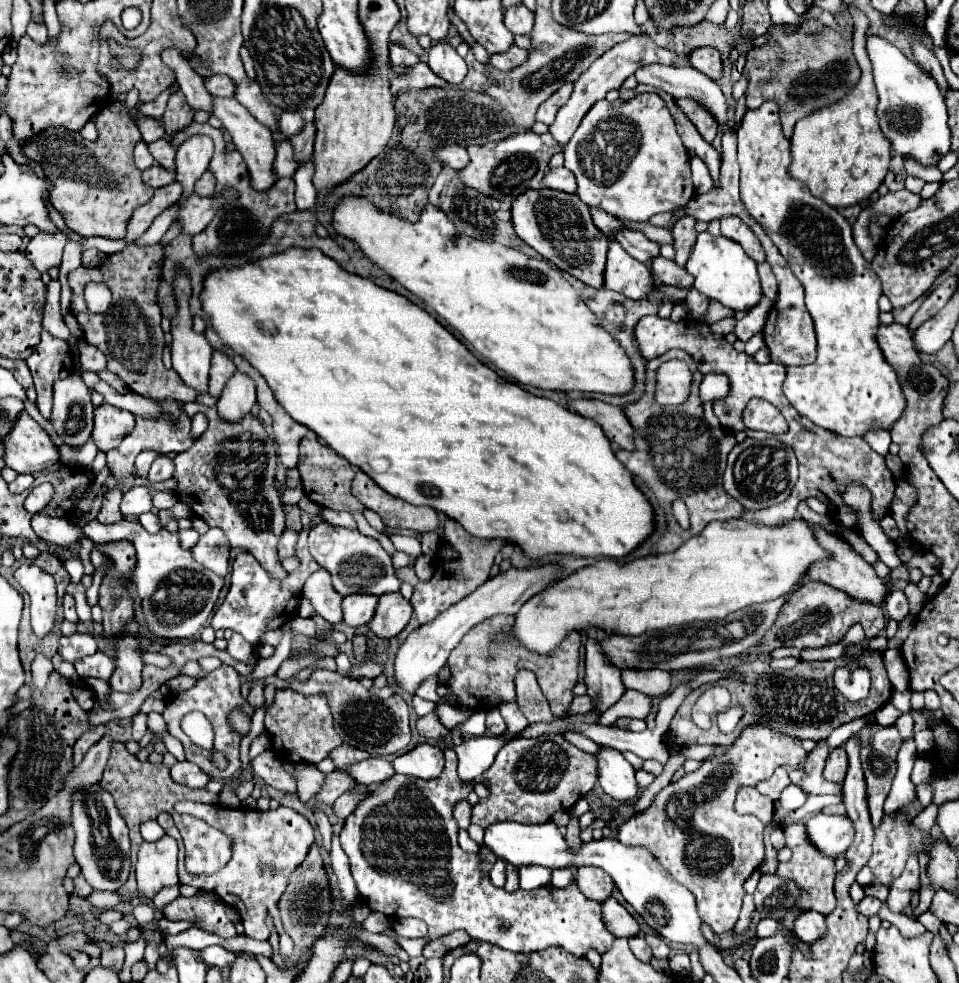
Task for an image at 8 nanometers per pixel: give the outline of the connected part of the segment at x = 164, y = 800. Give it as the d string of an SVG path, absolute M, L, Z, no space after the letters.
M113 742L113 750L109 756L109 762L105 766L103 778L101 778L103 788L107 788L117 802L117 808L125 816L125 822L131 830L131 840L133 840L133 854L137 854L139 846L143 844L139 826L145 820L155 820L161 812L175 812L173 804L179 800L193 800L193 802L205 802L205 804L217 804L219 796L207 790L191 790L187 786L179 786L171 780L169 768L167 766L155 766L151 762L141 762L137 756L129 754L123 742Z

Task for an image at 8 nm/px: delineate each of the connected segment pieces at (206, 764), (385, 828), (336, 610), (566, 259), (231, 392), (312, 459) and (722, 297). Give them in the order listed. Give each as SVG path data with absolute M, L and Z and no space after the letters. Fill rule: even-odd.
M221 664L217 670L213 670L213 672L207 674L205 678L201 678L191 690L179 692L179 694L175 694L173 698L169 698L169 700L167 700L167 706L165 706L165 710L163 710L163 718L165 718L165 722L167 722L167 730L169 730L171 736L175 736L175 738L179 738L179 740L183 742L187 760L193 762L193 764L197 764L205 774L209 774L209 776L213 776L213 778L233 778L233 776L241 770L241 760L239 760L239 742L241 742L241 738L239 738L239 734L233 732L233 728L229 728L227 712L229 712L231 708L235 708L235 706L243 706L243 710L251 716L253 710L251 710L251 708L245 704L245 700L241 698L239 686L241 686L241 684L239 684L239 674L237 674L231 666ZM191 710L203 712L203 714L207 716L207 720L213 724L213 730L215 730L215 746L213 746L213 750L223 752L223 754L227 756L227 768L223 768L223 770L217 768L217 766L213 764L211 756L209 756L209 750L203 750L203 748L195 746L195 744L185 736L185 732L181 730L179 722L181 722L181 718L183 718L187 712L191 712Z
M445 750L445 768L443 772L433 778L433 780L423 780L423 778L417 778L417 776L407 776L407 774L395 774L391 776L389 780L385 780L371 796L367 796L365 800L361 800L355 808L353 814L347 816L345 824L343 824L343 830L341 830L341 846L345 850L345 854L349 856L349 862L351 862L351 874L355 878L355 884L357 884L357 890L359 894L367 900L367 906L371 910L379 910L383 914L387 914L389 918L407 918L407 916L413 916L413 918L421 918L427 922L429 926L429 934L431 934L431 940L435 938L441 938L443 934L447 932L453 932L453 930L465 930L469 932L471 938L479 938L479 940L485 940L489 944L495 944L499 948L505 948L505 950L511 950L511 952L535 952L535 950L545 950L549 946L559 946L567 952L571 952L573 956L585 956L589 950L597 950L599 954L605 954L613 942L615 942L615 936L611 936L611 932L605 928L603 920L601 920L601 904L595 902L595 900L589 900L585 898L581 892L579 892L579 886L577 882L571 882L567 888L557 888L557 886L551 886L551 884L545 884L545 886L539 886L535 890L515 890L515 892L507 892L505 888L495 888L489 880L489 876L481 874L479 870L479 856L475 853L463 852L457 844L457 824L453 820L453 804L455 800L461 800L463 796L467 796L469 792L473 790L473 782L471 784L465 784L461 786L459 784L459 776L457 776L457 756L455 756L455 750ZM499 926L507 926L507 932L499 932Z
M319 568L315 574L307 578L303 586L303 596L311 600L315 612L323 616L327 622L343 620L343 610L341 610L343 596L333 588L331 574L325 568Z
M531 188L513 200L511 216L517 236L541 256L545 256L545 260L555 264L559 270L571 268L569 274L587 286L603 286L603 264L609 240L593 224L591 210L579 200L577 194L567 194L551 188Z
M237 372L225 386L221 398L217 400L217 412L223 422L241 422L255 406L255 384L249 376Z
M303 438L299 442L299 464L297 470L301 474L303 480L303 490L307 494L307 498L323 508L331 508L331 510L347 510L347 512L363 512L365 506L359 504L359 500L353 498L349 484L355 476L351 464L339 456L335 450L331 450L329 446L325 448L325 444L321 444L319 440L309 440Z
M707 230L697 236L697 242L687 260L687 272L695 278L695 288L711 300L721 302L733 310L749 310L761 298L761 284L757 274L757 264L747 256L741 244L725 236L711 236Z

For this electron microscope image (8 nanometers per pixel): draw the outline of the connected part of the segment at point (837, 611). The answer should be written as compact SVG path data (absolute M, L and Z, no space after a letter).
M807 580L789 598L789 602L781 608L773 628L759 642L759 652L773 652L775 648L781 648L781 646L797 646L797 648L825 646L825 644L841 640L843 634L847 632L847 628L855 622L863 624L867 638L879 636L879 632L885 628L883 608L875 606L871 602L855 600L853 596L849 596L843 590L837 590L829 584Z

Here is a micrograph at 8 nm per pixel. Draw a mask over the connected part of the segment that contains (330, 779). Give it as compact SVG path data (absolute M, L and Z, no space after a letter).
M335 770L335 772L327 774L323 788L317 792L317 800L319 800L321 804L329 804L329 806L331 806L337 796L341 796L347 788L351 788L351 784L355 784L355 780L353 780L351 774L347 774L347 772L337 772L337 770Z

